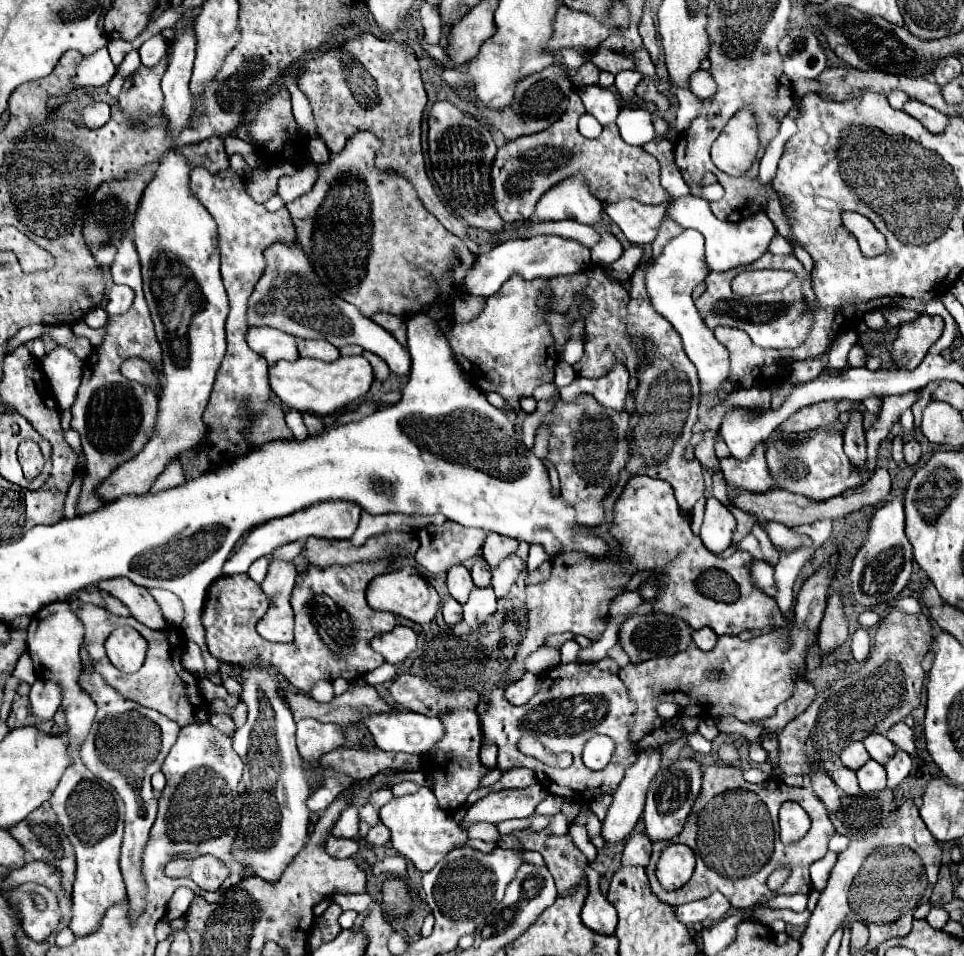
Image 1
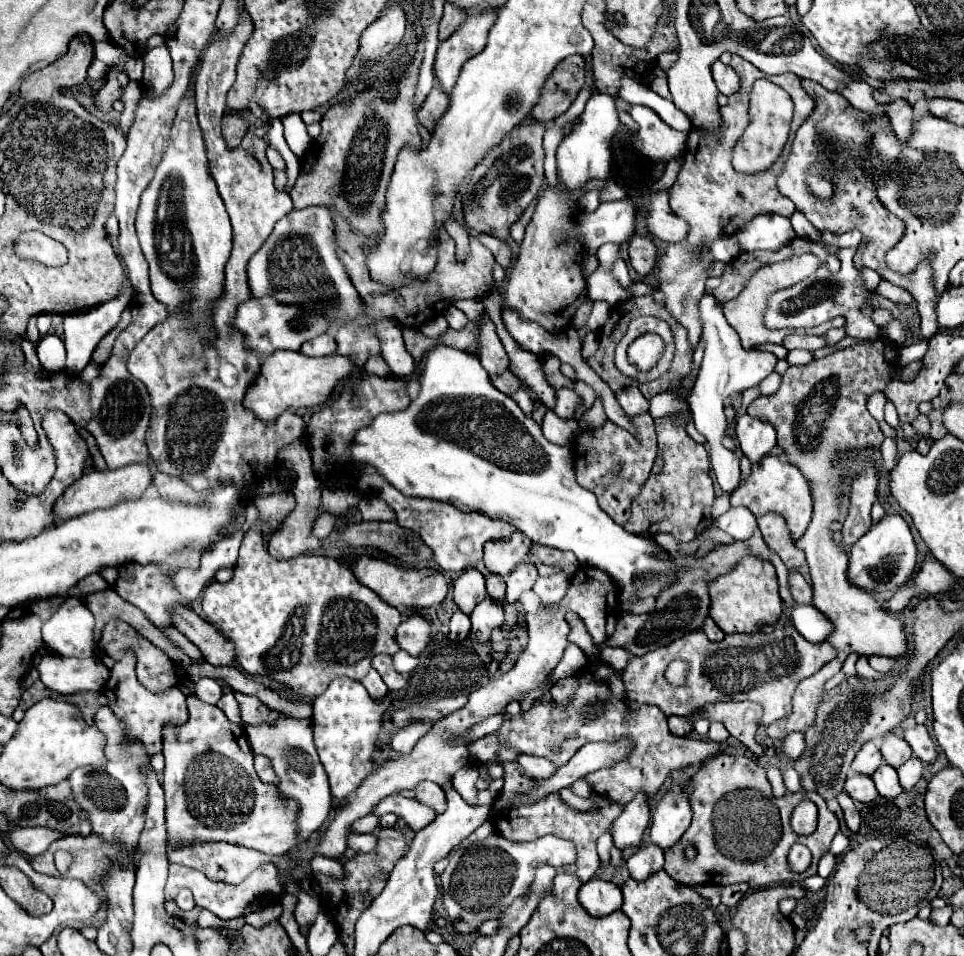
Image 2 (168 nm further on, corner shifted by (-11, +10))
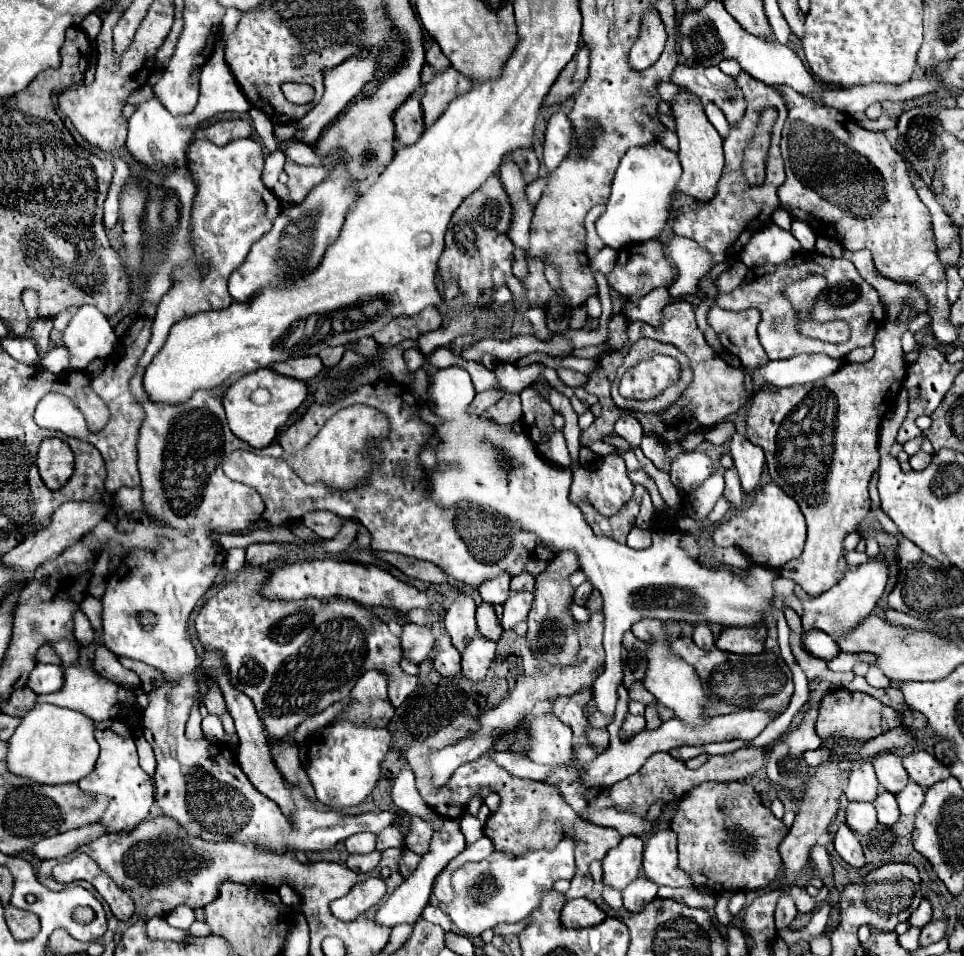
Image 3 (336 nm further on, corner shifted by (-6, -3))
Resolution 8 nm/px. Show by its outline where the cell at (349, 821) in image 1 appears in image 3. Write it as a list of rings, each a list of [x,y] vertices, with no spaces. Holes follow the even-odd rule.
[[[370,832],[354,834],[354,836],[346,838],[346,850],[350,854],[368,854],[374,850],[374,842],[376,842],[376,836]]]

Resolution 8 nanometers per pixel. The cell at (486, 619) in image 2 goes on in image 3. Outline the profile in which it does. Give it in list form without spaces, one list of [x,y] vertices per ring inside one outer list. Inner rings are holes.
[[[476,636],[466,650],[462,652],[462,676],[470,682],[482,682],[488,674],[490,662],[494,660],[496,642],[486,640],[484,636]]]

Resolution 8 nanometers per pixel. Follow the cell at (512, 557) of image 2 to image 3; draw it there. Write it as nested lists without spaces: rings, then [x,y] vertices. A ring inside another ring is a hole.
[[[502,574],[498,578],[492,578],[492,580],[486,580],[480,588],[480,598],[490,604],[490,606],[496,606],[496,604],[504,604],[508,600],[508,594],[510,594],[510,576],[508,574]]]

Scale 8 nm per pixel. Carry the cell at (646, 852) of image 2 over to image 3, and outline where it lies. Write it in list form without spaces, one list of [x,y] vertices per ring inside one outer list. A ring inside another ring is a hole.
[[[638,876],[622,892],[626,912],[634,912],[634,914],[640,912],[648,902],[656,898],[656,892],[658,892],[658,886],[654,882],[650,882],[646,876]]]

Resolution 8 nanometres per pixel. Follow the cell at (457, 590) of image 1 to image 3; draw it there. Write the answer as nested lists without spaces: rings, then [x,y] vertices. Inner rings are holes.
[[[460,594],[446,612],[446,618],[444,618],[446,632],[450,634],[450,640],[458,652],[462,652],[464,646],[476,636],[474,612],[476,612],[476,604],[466,594]]]

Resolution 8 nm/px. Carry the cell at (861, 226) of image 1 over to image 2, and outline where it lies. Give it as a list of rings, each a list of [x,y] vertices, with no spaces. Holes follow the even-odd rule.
[[[803,81],[803,89],[815,99],[815,109],[811,117],[797,129],[791,153],[785,161],[785,169],[781,171],[781,177],[777,179],[779,191],[789,197],[797,211],[801,211],[819,231],[829,229],[831,233],[847,233],[857,229],[863,235],[865,249],[863,249],[863,265],[869,269],[875,269],[883,279],[907,289],[917,299],[917,311],[921,313],[921,341],[909,346],[903,346],[898,351],[898,363],[902,366],[920,360],[928,350],[929,339],[939,331],[939,323],[935,319],[935,305],[937,305],[937,293],[933,289],[931,263],[929,259],[921,262],[921,265],[908,276],[897,275],[885,265],[885,253],[897,245],[897,241],[903,235],[903,221],[895,215],[891,215],[881,201],[875,195],[875,187],[871,181],[871,161],[867,151],[869,133],[863,129],[865,119],[871,113],[861,113],[855,109],[843,95],[829,93],[825,87],[817,85],[815,81]],[[805,171],[819,171],[835,185],[835,195],[829,201],[819,201],[805,185],[803,175]]]

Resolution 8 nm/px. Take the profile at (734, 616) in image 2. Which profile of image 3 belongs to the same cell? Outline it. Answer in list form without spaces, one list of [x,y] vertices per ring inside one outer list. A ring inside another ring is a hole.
[[[764,626],[726,628],[716,638],[716,646],[724,652],[760,654],[760,652],[764,652],[764,640],[766,640],[766,628]]]

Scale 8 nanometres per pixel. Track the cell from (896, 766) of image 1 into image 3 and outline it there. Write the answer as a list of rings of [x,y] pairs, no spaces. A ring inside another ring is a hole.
[[[908,782],[906,788],[896,794],[896,800],[898,800],[898,806],[900,806],[900,812],[902,814],[916,814],[924,802],[924,790],[916,784],[916,782]]]

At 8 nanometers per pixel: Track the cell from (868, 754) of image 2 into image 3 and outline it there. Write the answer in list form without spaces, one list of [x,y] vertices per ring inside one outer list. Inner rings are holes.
[[[862,762],[854,766],[848,786],[846,786],[846,798],[850,802],[874,802],[878,796],[878,782],[874,774],[872,762]]]

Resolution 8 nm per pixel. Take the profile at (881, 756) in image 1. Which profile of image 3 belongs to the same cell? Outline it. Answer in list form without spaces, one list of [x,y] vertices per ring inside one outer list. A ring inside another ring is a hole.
[[[884,752],[878,754],[872,760],[874,768],[876,768],[876,776],[880,780],[880,786],[892,794],[898,794],[906,784],[908,784],[908,774],[902,766],[902,758],[896,756],[894,752]]]

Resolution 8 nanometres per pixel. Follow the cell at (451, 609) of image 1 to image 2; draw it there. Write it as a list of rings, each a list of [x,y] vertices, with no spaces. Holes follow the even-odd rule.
[[[455,609],[453,617],[451,617],[451,623],[449,623],[449,639],[451,641],[463,641],[469,635],[469,629],[471,629],[469,615]]]

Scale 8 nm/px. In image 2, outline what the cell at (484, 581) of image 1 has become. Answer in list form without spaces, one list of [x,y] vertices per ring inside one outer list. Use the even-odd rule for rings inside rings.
[[[489,573],[487,577],[487,593],[495,601],[505,601],[505,581],[503,577],[497,577],[497,573]]]

